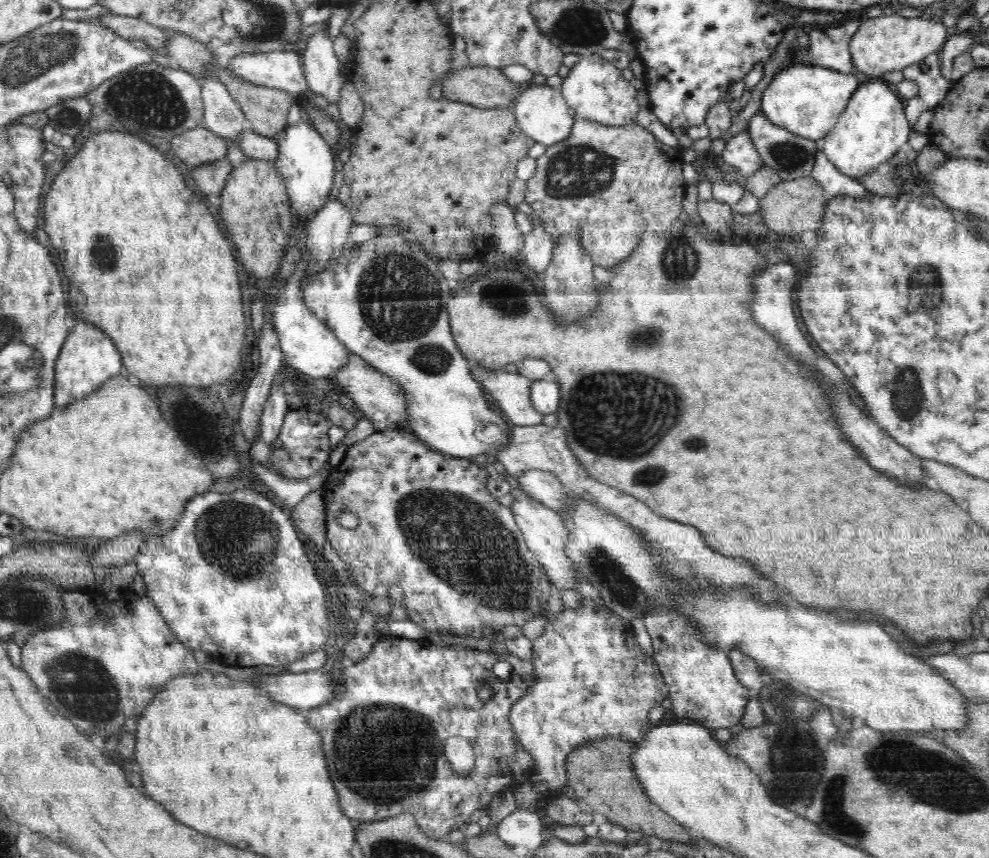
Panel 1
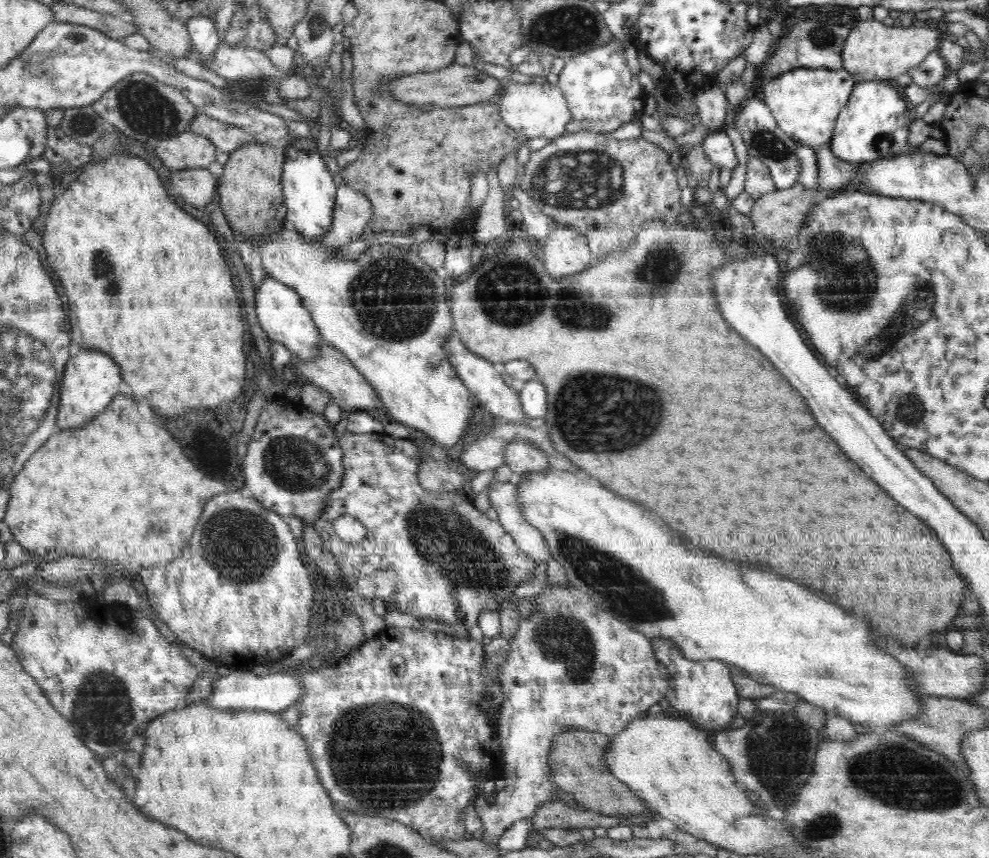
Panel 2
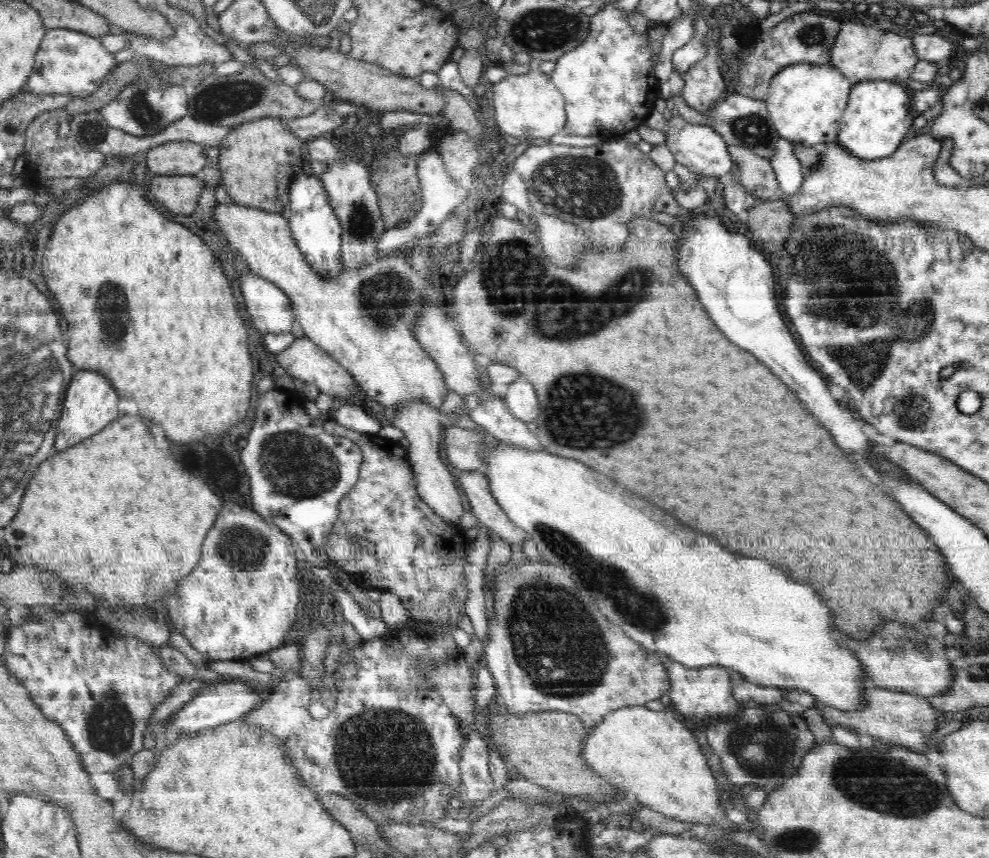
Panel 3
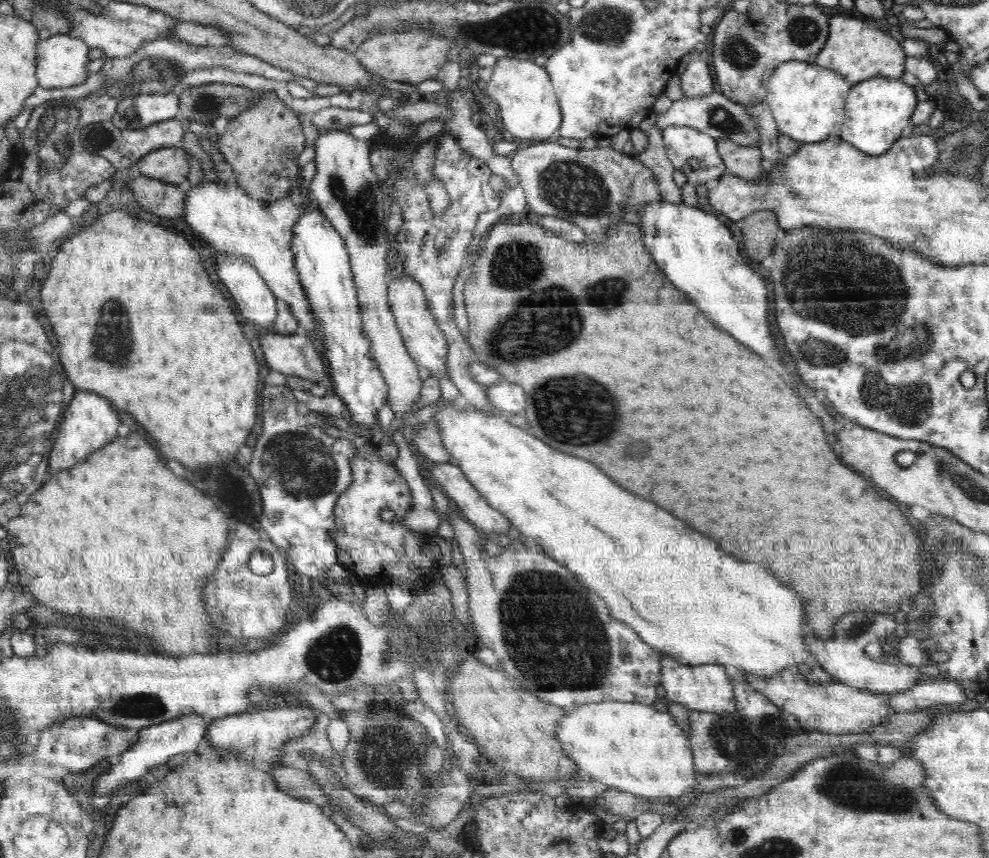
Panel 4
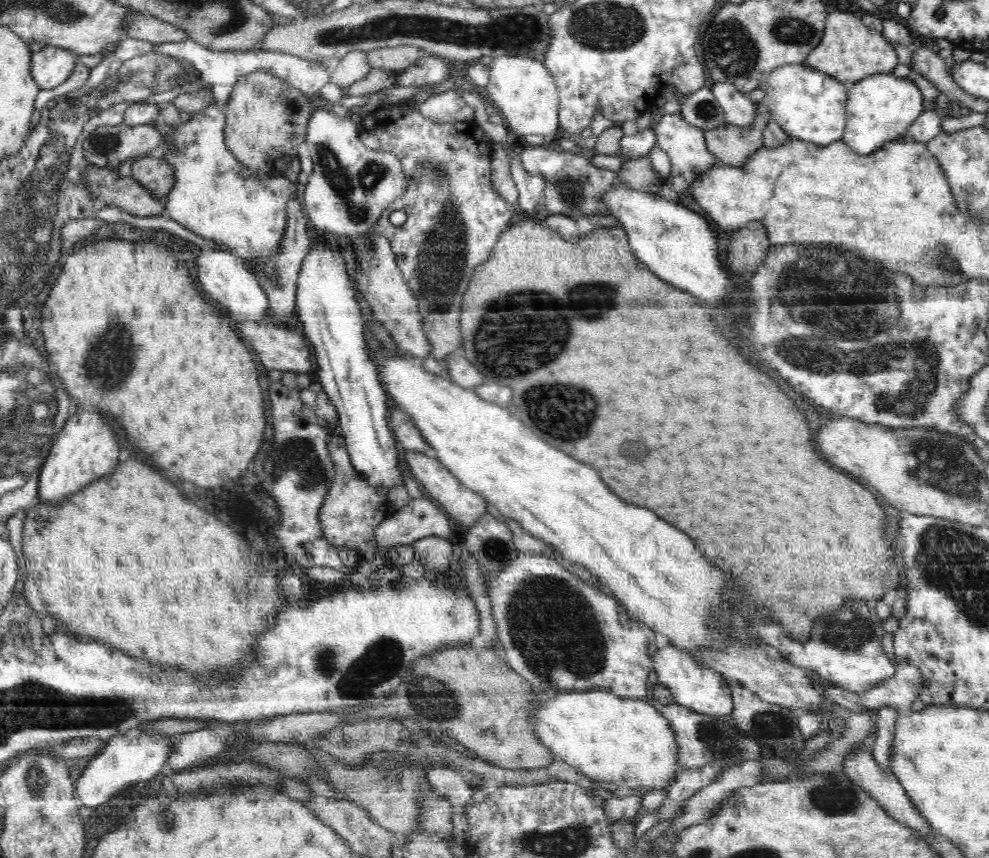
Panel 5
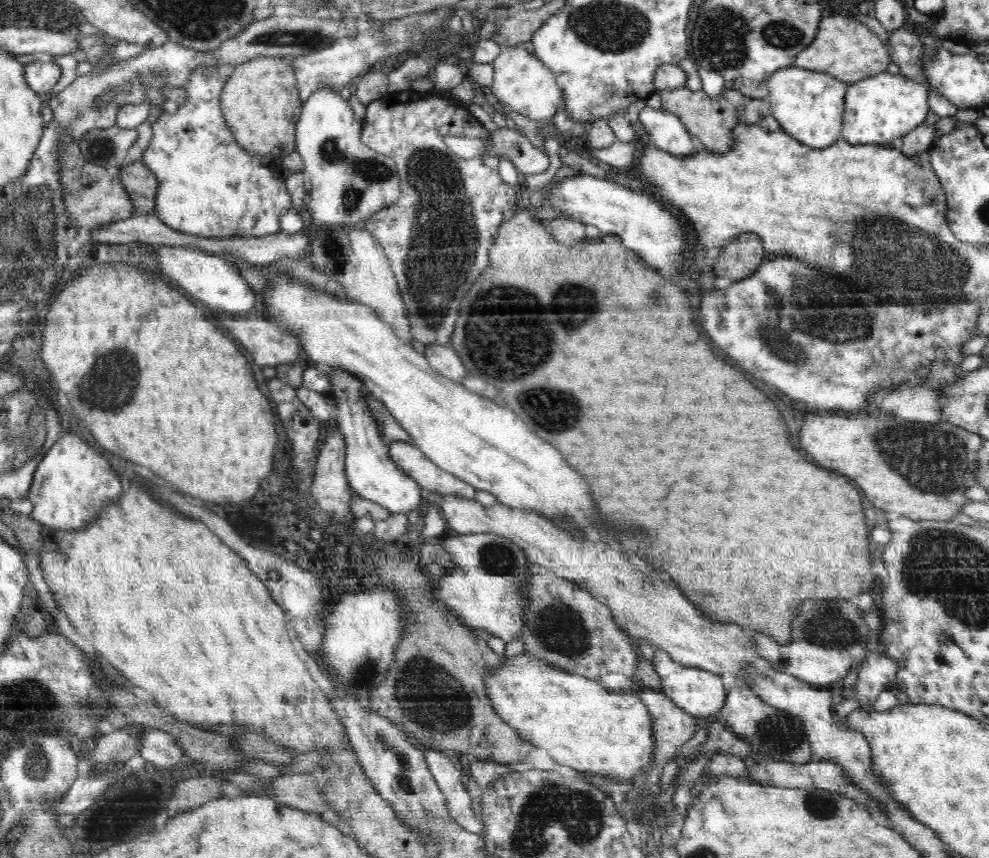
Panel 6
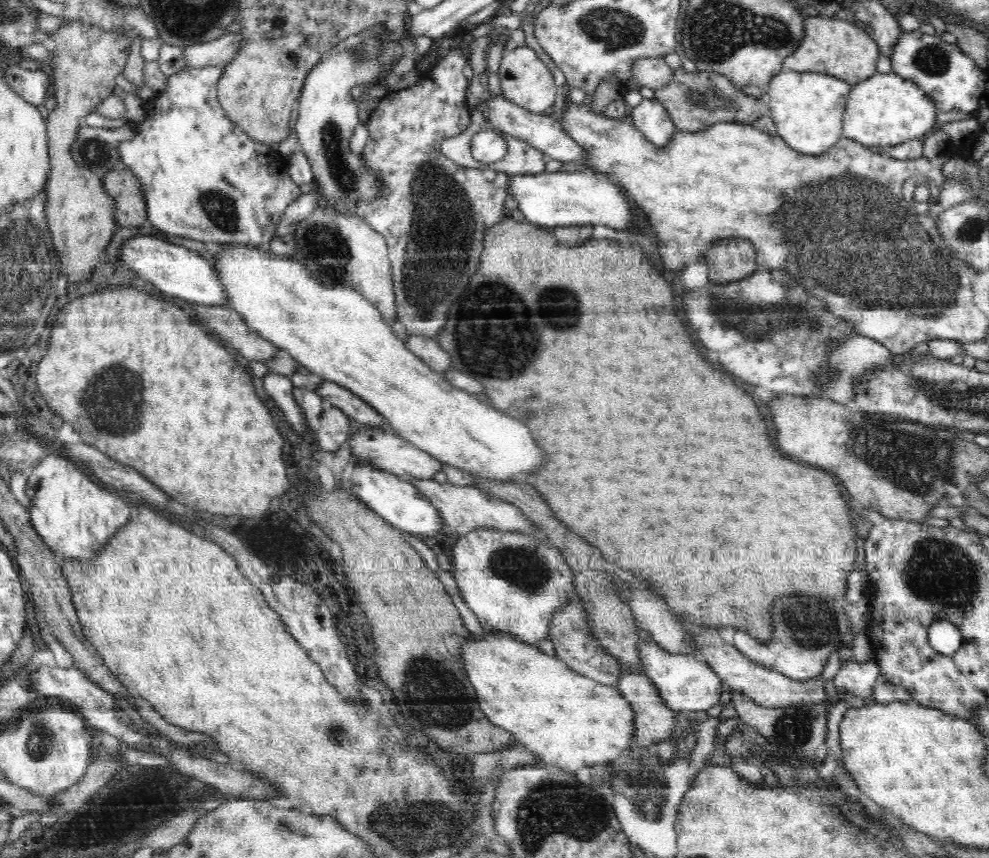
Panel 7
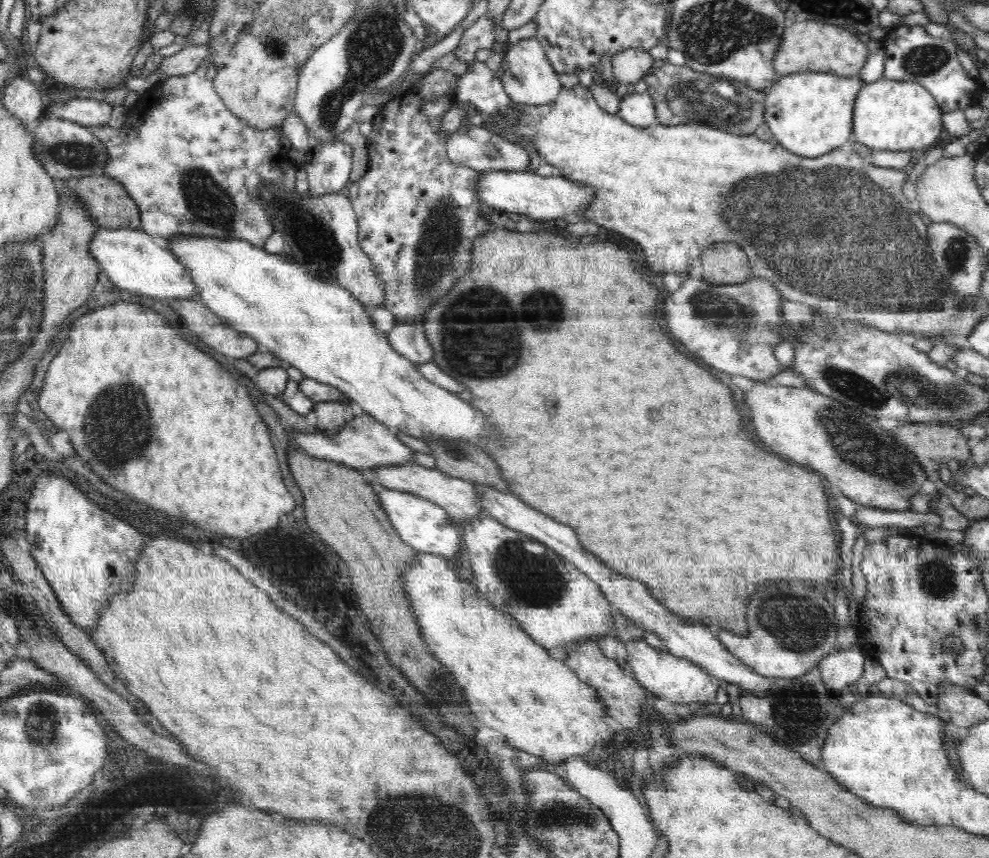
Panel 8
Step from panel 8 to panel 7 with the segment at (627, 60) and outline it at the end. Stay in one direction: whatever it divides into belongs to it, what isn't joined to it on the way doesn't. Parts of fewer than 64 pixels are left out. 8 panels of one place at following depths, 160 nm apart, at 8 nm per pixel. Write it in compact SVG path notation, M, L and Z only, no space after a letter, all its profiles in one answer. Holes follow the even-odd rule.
M650 57L649 59L638 59L634 63L634 78L642 88L651 88L657 91L674 78L674 70L666 64L664 58Z

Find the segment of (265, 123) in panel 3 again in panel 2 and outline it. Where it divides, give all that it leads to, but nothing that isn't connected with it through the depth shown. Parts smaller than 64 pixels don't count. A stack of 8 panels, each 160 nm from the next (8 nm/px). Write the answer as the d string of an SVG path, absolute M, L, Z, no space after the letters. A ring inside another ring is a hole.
M244 143L237 146L231 153L223 166L223 174L216 183L216 192L221 198L221 207L224 210L225 218L230 222L232 230L244 234L248 240L277 234L284 229L284 222L287 218L287 207L283 195L283 184L281 183L283 164L286 160L284 150L278 152L276 147L262 143Z

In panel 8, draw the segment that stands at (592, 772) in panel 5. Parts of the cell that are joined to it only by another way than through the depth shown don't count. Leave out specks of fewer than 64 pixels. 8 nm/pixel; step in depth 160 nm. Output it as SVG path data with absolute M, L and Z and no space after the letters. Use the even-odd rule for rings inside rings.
M418 554L418 564L414 563L414 568L408 567L406 570L406 590L405 592L410 592L409 604L414 604L414 617L417 618L417 624L420 624L421 635L424 637L426 644L430 644L429 652L434 652L434 656L438 656L438 660L442 660L442 664L446 664L446 668L450 668L449 672L452 672L454 680L458 687L462 688L462 692L466 692L466 702L470 704L470 710L472 714L484 722L488 728L492 730L498 730L502 734L506 734L506 742L510 746L514 746L518 750L528 752L530 754L544 758L548 762L564 763L566 759L573 758L573 756L582 756L586 752L590 752L596 744L606 744L612 736L614 736L614 731L610 726L606 726L602 722L602 716L604 716L604 710L602 706L598 704L597 690L594 689L594 686L587 684L585 681L579 679L579 676L575 673L572 668L569 668L568 665L564 664L558 655L551 650L540 646L537 642L534 642L528 636L520 625L509 615L499 612L492 606L488 604L482 595L478 594L478 591L474 591L474 585L461 580L450 568L449 562L434 554Z

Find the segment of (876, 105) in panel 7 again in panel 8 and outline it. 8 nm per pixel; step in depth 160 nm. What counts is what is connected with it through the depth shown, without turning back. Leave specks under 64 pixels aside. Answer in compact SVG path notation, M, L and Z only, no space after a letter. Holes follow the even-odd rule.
M886 79L863 84L854 104L852 141L865 144L872 150L916 150L920 155L932 144L939 142L941 137L945 137L943 112L930 92L926 91L920 84L911 81L890 81Z

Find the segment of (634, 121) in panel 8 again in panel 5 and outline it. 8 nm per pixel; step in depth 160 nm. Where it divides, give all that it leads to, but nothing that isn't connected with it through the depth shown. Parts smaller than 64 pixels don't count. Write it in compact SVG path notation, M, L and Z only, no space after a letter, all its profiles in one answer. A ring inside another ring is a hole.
M665 114L656 125L656 147L662 148L671 162L671 176L682 176L688 184L700 180L705 172L716 165L713 154L708 152L705 145L704 132L696 126L691 126L682 118L682 115Z

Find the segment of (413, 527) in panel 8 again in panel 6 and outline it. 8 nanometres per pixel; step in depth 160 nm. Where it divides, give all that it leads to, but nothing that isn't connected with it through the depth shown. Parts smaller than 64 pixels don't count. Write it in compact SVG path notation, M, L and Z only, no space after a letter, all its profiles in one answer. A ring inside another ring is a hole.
M343 370L332 372L332 390L338 400L337 426L346 439L345 473L349 485L359 496L380 504L390 514L408 514L422 508L422 488L398 468L389 455L389 441L381 435L369 408L368 392L364 396L362 382Z

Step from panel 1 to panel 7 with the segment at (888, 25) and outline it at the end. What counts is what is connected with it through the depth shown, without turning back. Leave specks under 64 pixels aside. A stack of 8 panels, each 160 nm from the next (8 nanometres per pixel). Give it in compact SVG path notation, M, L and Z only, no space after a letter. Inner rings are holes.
M808 17L805 24L806 36L800 46L785 58L784 71L818 72L844 80L851 86L862 80L870 79L877 73L876 65L881 53L876 41L866 32L852 26L851 19L846 21L838 17Z

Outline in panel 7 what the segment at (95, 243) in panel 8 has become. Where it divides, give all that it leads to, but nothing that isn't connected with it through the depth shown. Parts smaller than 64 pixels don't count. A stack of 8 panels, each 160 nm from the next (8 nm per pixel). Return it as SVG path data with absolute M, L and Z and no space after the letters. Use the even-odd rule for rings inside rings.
M143 234L124 240L119 250L119 260L128 270L149 282L164 296L178 296L196 304L227 306L225 292L213 263L206 261L196 251L168 244L150 234Z

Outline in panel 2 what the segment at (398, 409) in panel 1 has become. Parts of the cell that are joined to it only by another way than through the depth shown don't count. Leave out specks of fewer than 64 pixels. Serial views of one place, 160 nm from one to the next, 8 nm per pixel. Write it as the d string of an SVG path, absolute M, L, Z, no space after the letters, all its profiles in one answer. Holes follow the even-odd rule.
M325 344L321 347L321 355L316 359L306 359L305 362L298 362L295 364L296 370L308 378L310 384L319 386L329 392L331 397L338 404L339 408L344 413L350 413L353 408L360 408L360 410L386 410L382 404L381 397L378 396L376 389L365 376L348 360L344 352L340 352L337 348L327 346Z

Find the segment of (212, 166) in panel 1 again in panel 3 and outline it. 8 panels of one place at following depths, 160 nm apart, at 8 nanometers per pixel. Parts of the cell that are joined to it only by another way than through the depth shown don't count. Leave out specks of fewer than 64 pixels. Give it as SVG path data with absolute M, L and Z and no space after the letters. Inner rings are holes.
M155 175L150 180L148 192L150 200L162 205L166 211L182 218L190 218L190 214L198 205L202 188L203 181L195 175Z

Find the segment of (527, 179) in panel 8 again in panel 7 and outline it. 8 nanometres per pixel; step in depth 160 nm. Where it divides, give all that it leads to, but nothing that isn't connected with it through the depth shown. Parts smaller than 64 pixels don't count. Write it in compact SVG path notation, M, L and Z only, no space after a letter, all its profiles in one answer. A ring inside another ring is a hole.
M590 168L584 171L556 172L544 171L537 175L512 175L509 177L507 193L516 201L518 210L524 215L524 221L531 222L538 227L559 227L582 224L606 224L614 230L628 230L634 210L630 210L630 198L618 185L603 175L597 175Z

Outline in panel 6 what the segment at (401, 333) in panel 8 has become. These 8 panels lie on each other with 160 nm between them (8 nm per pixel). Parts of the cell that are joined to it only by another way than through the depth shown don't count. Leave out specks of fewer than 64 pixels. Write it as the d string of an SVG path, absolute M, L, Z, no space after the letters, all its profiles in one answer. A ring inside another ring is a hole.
M425 345L423 355L428 359L434 370L454 382L461 382L463 378L470 376L469 370L464 366L458 353L451 345Z

